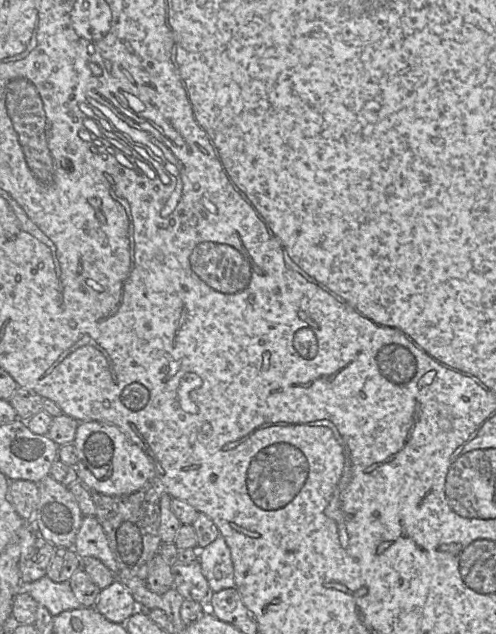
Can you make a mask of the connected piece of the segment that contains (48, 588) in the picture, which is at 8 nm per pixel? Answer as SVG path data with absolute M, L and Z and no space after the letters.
M48 576L37 581L21 582L18 593L28 593L39 605L48 609L53 617L84 606L76 599L69 581L54 582Z

